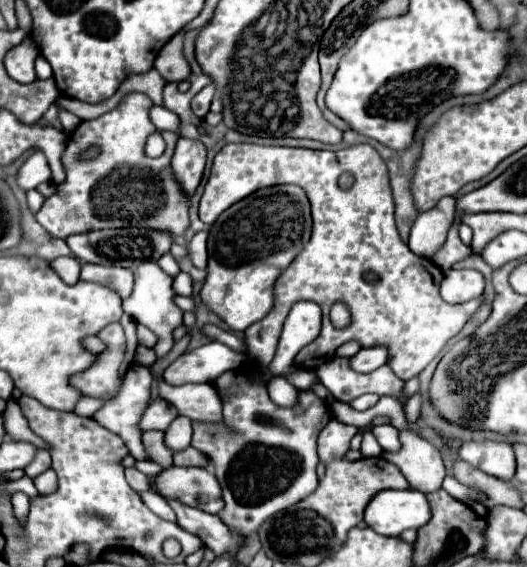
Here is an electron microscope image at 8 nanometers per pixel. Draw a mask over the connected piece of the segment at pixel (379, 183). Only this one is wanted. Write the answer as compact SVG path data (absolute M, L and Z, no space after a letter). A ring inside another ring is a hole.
M227 143L224 146L215 155L211 175L207 179L207 185L205 185L201 203L199 203L199 219L203 223L211 225L233 203L237 203L239 199L245 199L247 195L251 195L263 187L295 183L307 193L307 197L311 201L311 215L313 215L311 241L293 259L293 263L285 269L285 273L277 279L273 311L265 319L261 319L245 329L247 353L259 365L271 363L285 317L289 315L289 311L295 303L305 299L305 301L319 303L319 307L323 309L323 329L311 345L307 345L299 351L299 355L295 359L297 367L305 367L305 369L313 371L313 369L317 369L319 363L333 359L333 353L339 345L355 339L355 341L361 341L363 347L377 347L377 345L387 347L389 349L387 365L395 371L395 375L401 381L409 381L411 377L417 377L437 357L437 353L447 345L447 341L453 339L465 327L465 323L473 317L473 313L483 305L485 295L481 295L469 303L463 303L463 305L449 305L441 299L439 285L443 281L443 271L430 259L413 255L411 249L399 236L398 230L395 229L389 171L387 171L387 165L381 159L381 155L371 145L353 145L353 147L347 147L341 151L313 151L313 149L307 148L269 146L267 143ZM343 173L351 173L355 177L355 183L351 189L339 187L337 181L339 181L339 175L343 175ZM365 273L375 273L377 281L375 283L365 281L365 277L363 277ZM333 301L343 301L349 305L351 317L353 317L349 327L335 329L331 325L329 309L331 309Z

